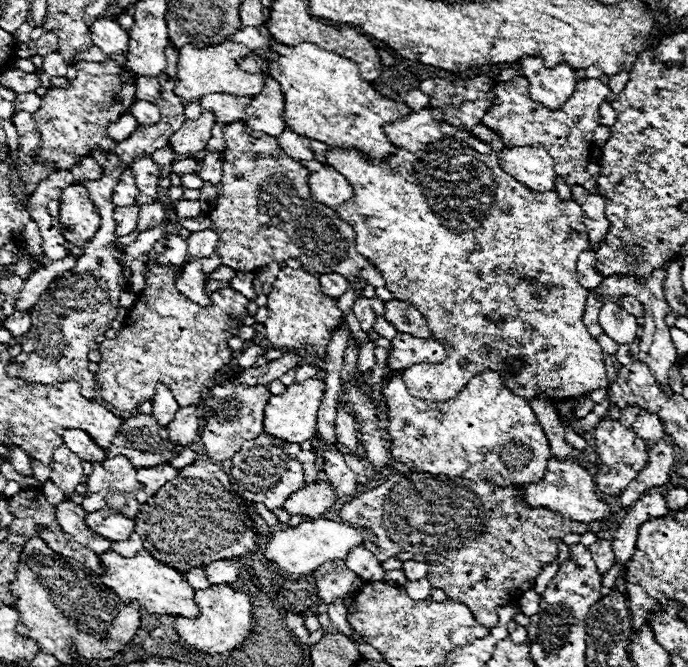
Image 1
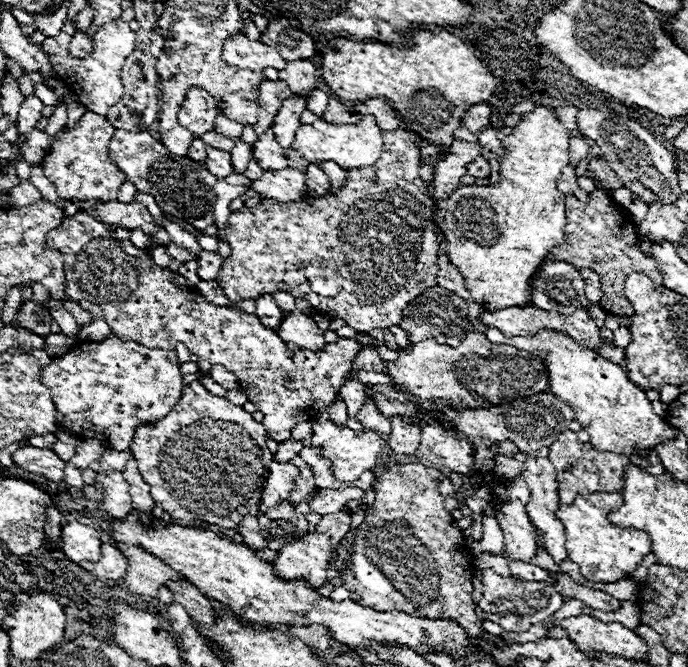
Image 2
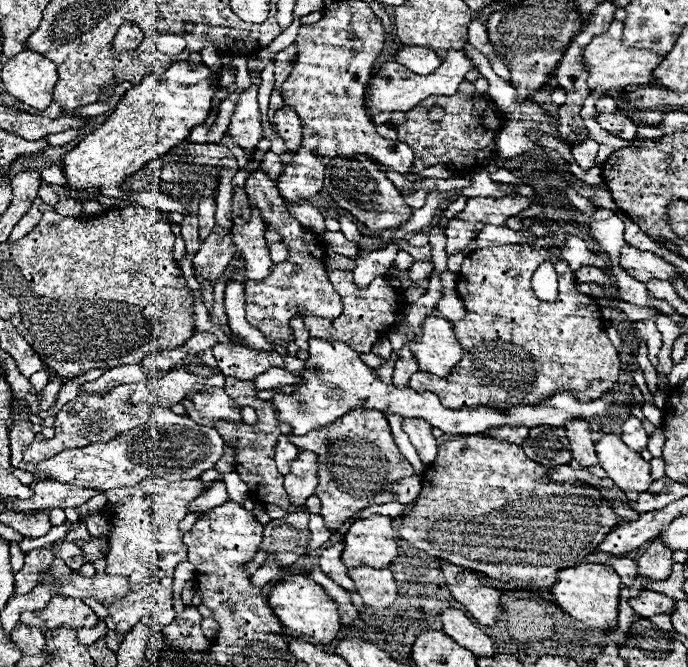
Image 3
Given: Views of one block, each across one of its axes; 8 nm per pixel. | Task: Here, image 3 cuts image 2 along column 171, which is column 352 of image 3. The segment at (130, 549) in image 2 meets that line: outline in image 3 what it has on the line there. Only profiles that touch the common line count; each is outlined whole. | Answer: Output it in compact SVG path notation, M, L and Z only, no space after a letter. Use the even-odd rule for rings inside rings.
M360 566L360 568L350 568L348 576L354 580L356 592L362 596L368 608L374 610L388 608L398 596L398 588L390 568L378 570L370 566Z

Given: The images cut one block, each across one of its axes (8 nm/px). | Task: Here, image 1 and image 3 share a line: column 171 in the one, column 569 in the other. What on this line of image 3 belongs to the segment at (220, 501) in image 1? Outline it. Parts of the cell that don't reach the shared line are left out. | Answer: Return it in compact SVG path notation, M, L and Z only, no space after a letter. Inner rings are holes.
M482 434L454 436L450 442L438 446L438 458L426 468L422 492L402 520L400 538L424 550L428 556L482 572L502 584L512 582L520 588L546 590L554 584L558 570L582 562L584 556L598 548L614 524L624 522L614 514L614 508L600 498L598 490L582 482L550 484L546 472L546 466L532 462L516 444Z

